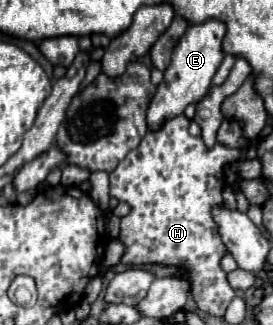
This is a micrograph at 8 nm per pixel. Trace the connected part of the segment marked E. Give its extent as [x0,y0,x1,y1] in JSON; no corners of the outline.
[148,19,226,129]

